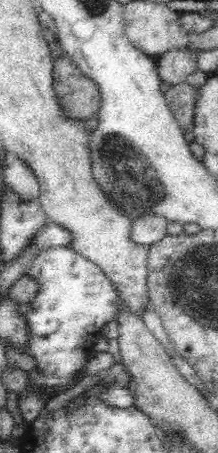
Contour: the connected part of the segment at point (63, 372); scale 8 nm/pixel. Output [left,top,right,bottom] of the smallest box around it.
[17,247,119,425]

